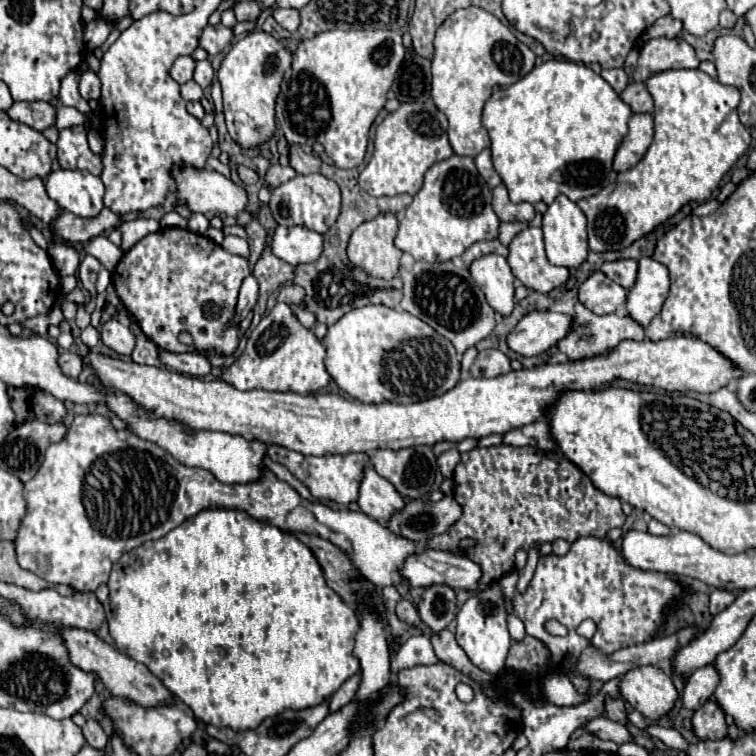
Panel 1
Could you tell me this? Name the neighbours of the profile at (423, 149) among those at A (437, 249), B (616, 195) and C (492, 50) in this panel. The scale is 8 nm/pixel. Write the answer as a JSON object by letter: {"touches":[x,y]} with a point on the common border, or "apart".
{"A":{"touches":[430,167]},"B":"apart","C":{"touches":[447,124]}}

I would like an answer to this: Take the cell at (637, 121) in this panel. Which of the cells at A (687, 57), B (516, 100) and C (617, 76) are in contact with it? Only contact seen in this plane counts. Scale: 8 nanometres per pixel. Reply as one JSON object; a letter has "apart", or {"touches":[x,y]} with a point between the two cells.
{"A":"apart","B":{"touches":[619,144]},"C":"apart"}

